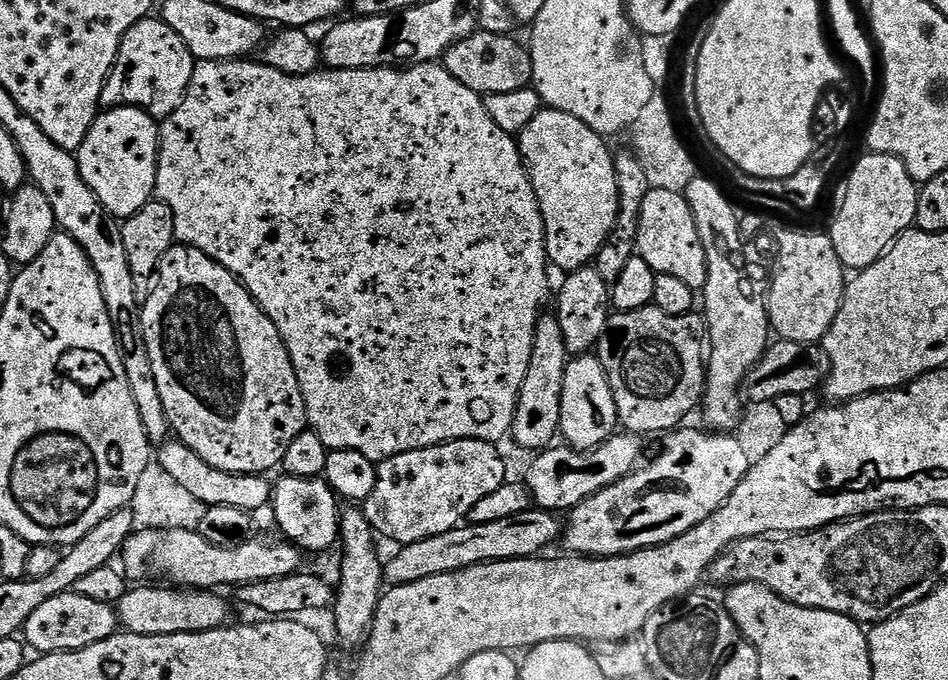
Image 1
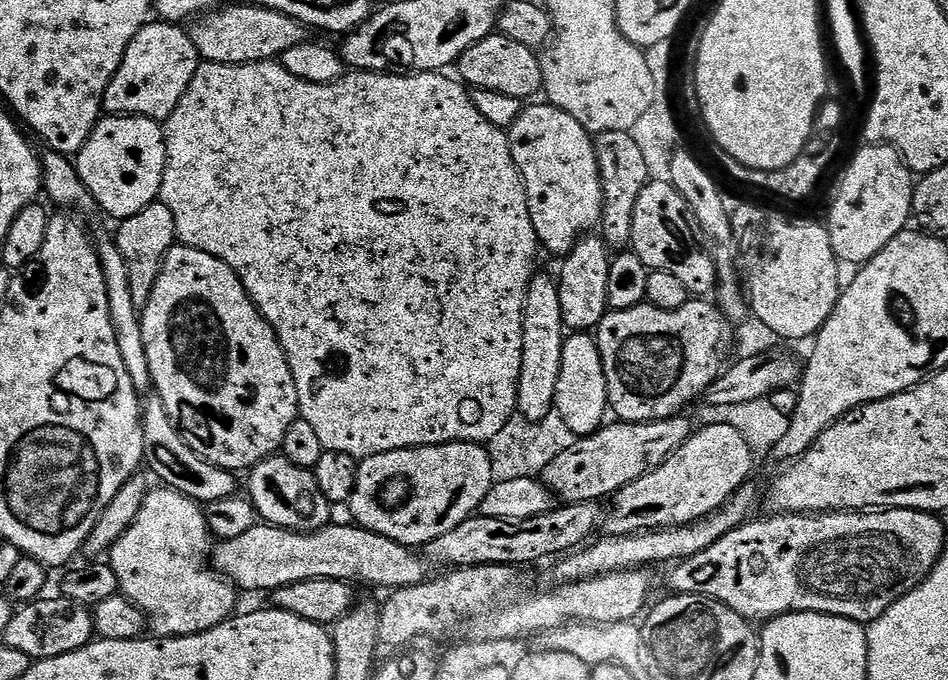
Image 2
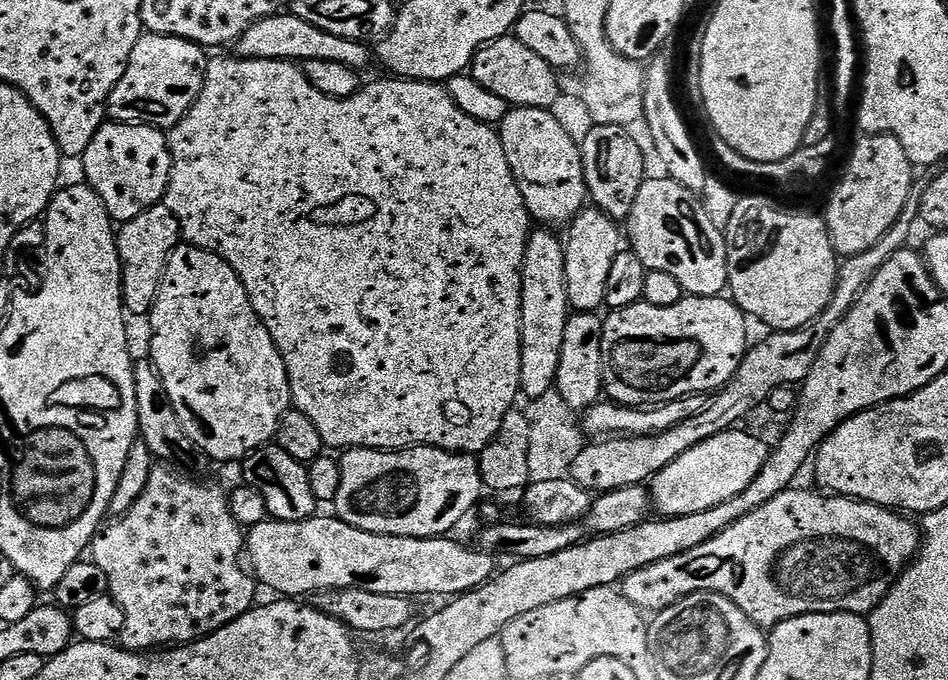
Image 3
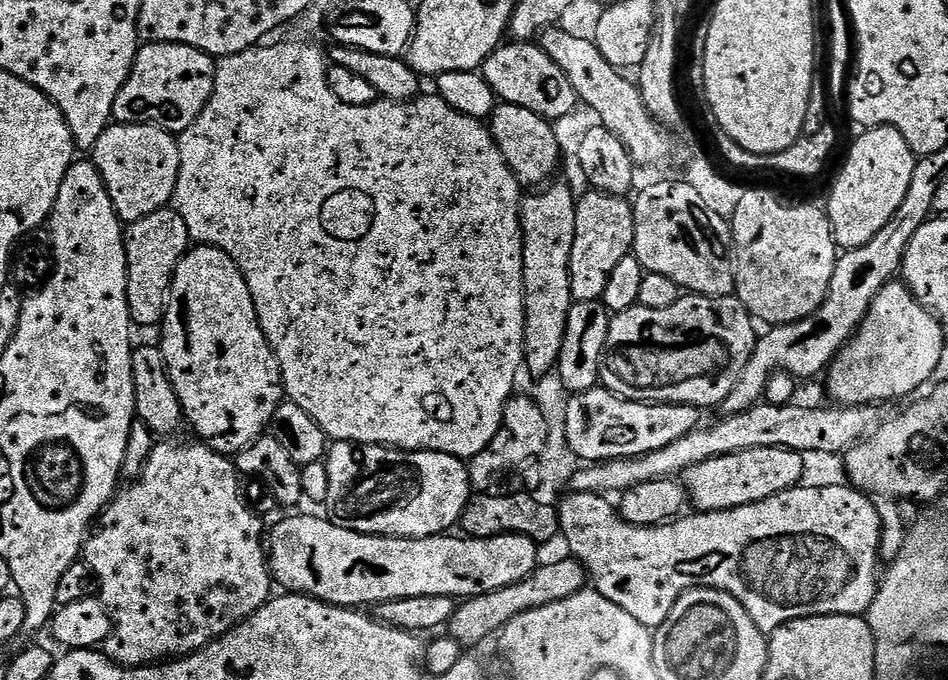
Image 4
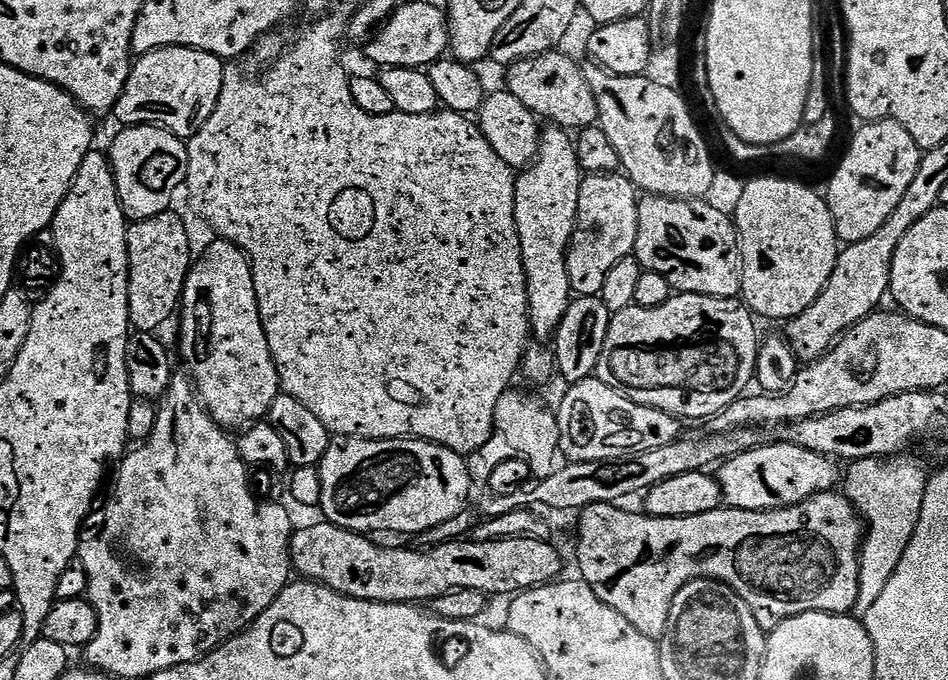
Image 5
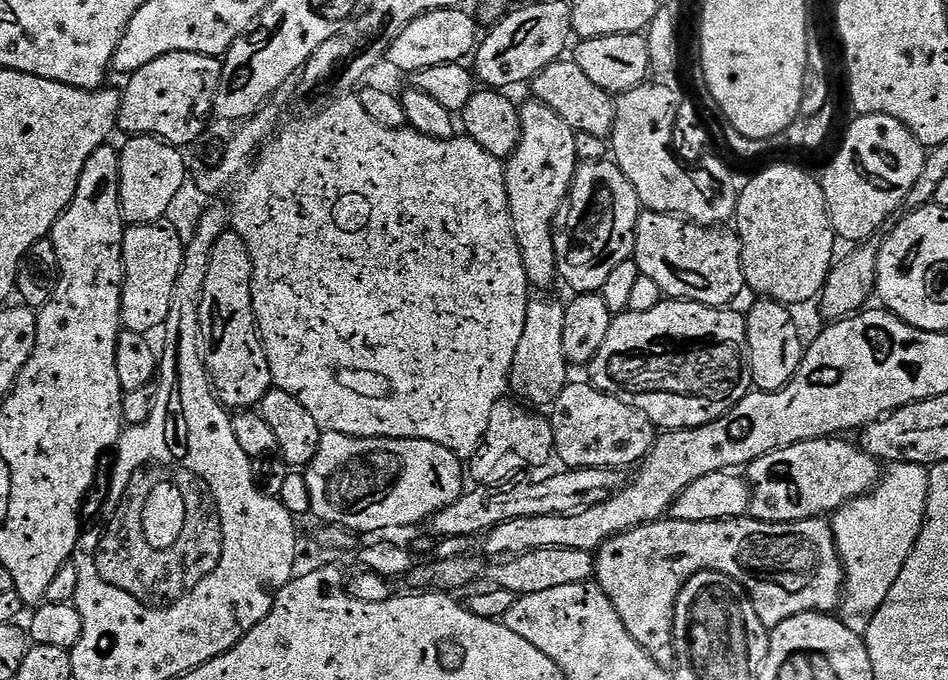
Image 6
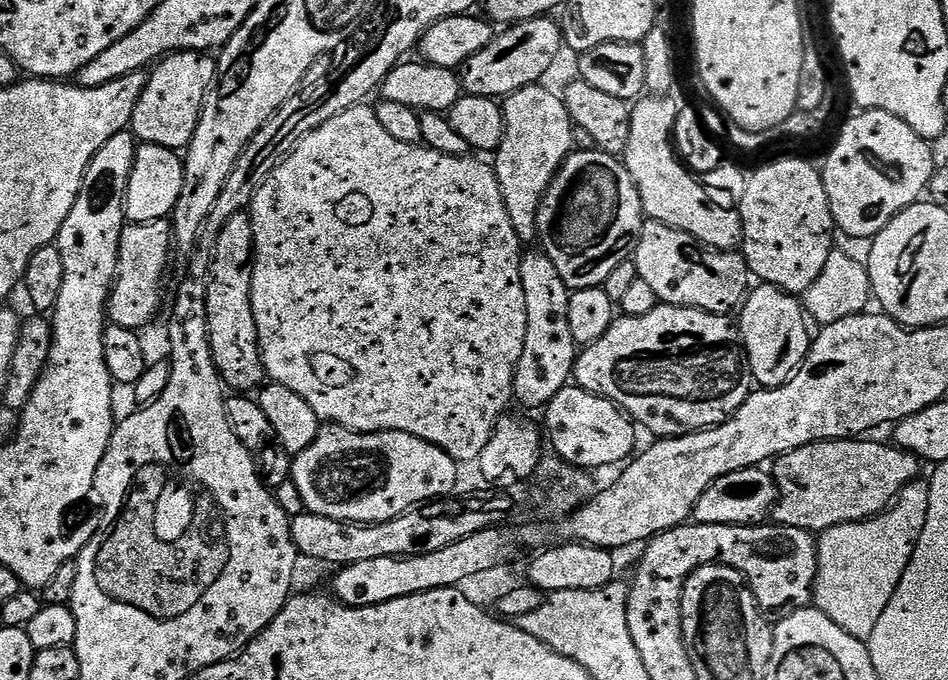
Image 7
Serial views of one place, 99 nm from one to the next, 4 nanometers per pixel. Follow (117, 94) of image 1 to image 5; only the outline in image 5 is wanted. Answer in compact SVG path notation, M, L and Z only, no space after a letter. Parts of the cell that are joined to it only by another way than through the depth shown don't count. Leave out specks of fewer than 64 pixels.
M159 48L148 52L133 63L132 73L128 75L126 86L116 103L114 116L121 120L121 125L149 124L164 128L179 140L187 142L193 134L202 130L206 118L214 114L214 106L218 106L218 94L222 94L225 67L225 61L219 56L193 48Z

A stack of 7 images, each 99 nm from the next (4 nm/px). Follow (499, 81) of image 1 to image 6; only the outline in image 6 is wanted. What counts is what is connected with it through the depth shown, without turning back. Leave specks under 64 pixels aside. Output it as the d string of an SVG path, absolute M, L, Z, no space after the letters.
M572 58L556 60L546 70L542 70L530 81L531 95L540 100L550 110L554 110L570 126L573 132L582 134L594 134L594 138L602 138L607 141L612 135L614 118L616 117L616 101L613 93L602 90L597 86Z

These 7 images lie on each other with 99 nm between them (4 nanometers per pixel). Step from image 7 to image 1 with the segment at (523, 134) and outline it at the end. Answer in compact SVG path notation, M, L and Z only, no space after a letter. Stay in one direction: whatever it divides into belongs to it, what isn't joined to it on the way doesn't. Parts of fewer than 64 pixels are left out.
M541 315L536 323L534 350L530 354L530 370L526 370L526 382L522 382L516 413L512 419L511 439L518 446L529 450L543 450L557 439L560 431L560 407L562 406L562 382L566 378L566 366L570 353L562 338L562 326L555 315Z

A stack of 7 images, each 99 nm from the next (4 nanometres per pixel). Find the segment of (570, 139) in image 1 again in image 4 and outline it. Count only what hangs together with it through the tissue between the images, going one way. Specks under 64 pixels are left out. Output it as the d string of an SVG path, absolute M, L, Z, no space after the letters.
M500 102L492 111L490 117L492 137L498 150L502 150L502 158L506 158L510 170L521 185L540 186L555 177L552 175L560 164L560 140L552 128L555 127L549 121L530 110L522 110L522 106Z

